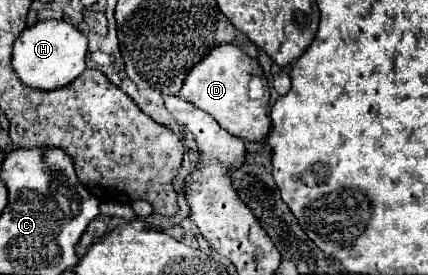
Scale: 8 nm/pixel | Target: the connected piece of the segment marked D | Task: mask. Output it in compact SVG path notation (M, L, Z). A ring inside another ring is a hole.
M221 44L219 48L213 48L209 56L205 56L193 68L193 72L183 82L183 90L179 96L189 100L203 112L211 114L229 134L243 138L247 142L261 142L267 138L269 128L271 128L271 120L267 116L269 94L263 100L249 100L245 80L241 84L235 78L235 76L259 76L259 74L263 74L261 66L255 60L251 60L241 48L233 44Z

